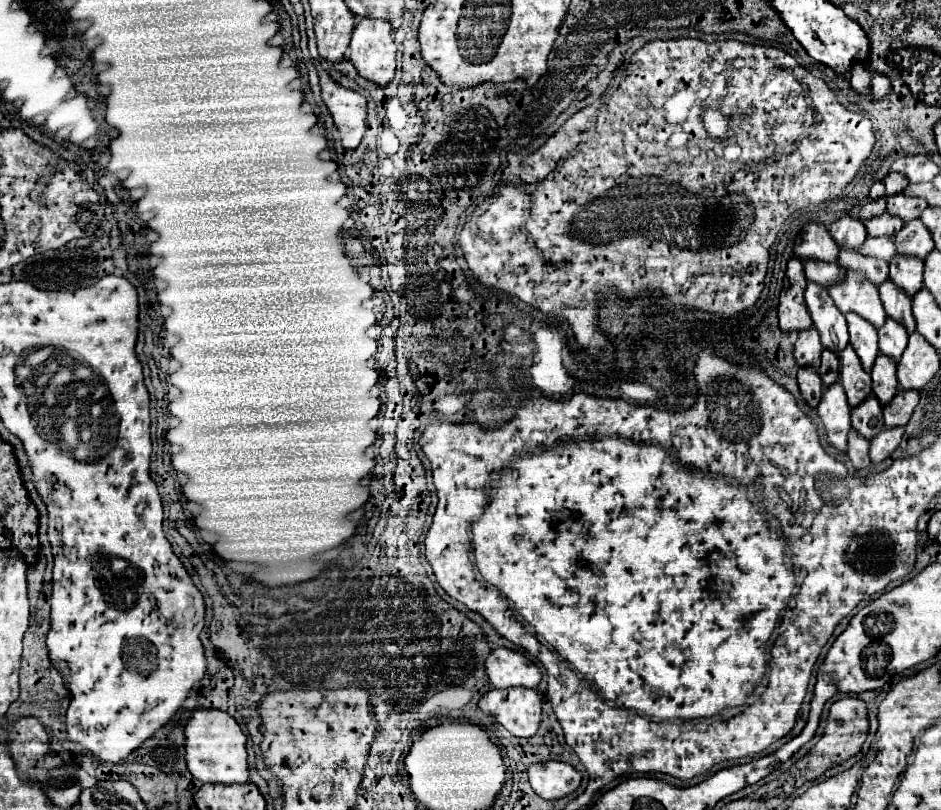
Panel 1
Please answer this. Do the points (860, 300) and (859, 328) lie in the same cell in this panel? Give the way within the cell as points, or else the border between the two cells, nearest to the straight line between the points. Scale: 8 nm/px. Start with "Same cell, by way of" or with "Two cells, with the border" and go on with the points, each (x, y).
Two cells, with the border (845, 315), (849, 313), (858, 314), (858, 316), (861, 316), (862, 318), (868, 320), (868, 322), (871, 322), (874, 325), (874, 328), (877, 329)

